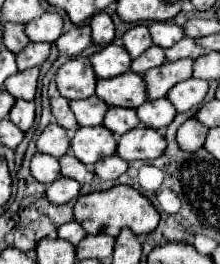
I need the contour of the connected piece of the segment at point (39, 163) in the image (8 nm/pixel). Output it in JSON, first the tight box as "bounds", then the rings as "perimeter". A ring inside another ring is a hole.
{"bounds":[31,153,59,185],"perimeter":[[[35,153],[31,159],[31,175],[43,185],[51,185],[59,177],[57,159],[45,153]]]}

